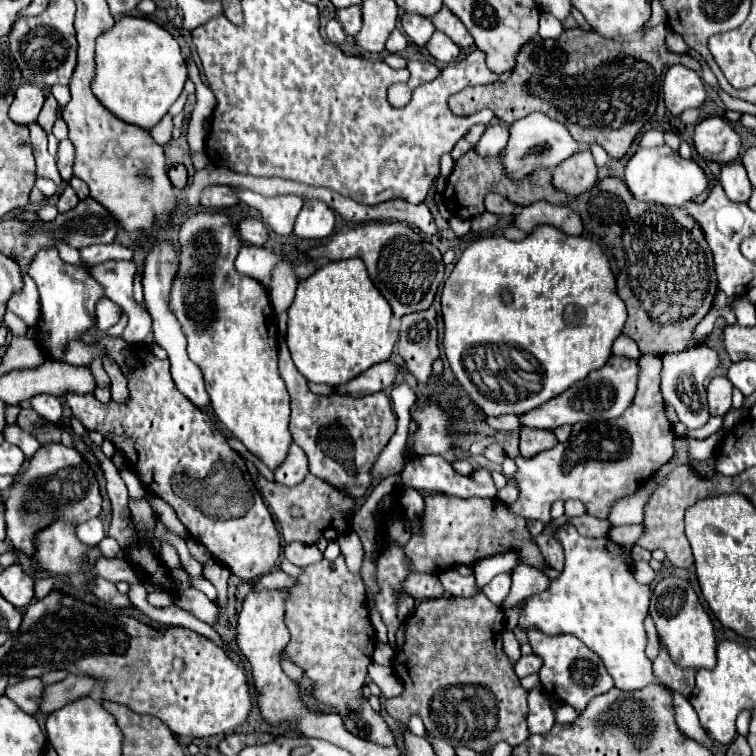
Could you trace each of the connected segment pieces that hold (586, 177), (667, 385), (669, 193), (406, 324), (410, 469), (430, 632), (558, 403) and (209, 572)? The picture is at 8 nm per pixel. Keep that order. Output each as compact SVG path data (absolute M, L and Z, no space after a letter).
M580 148L574 156L564 160L558 168L554 168L554 186L562 192L570 192L570 196L588 192L596 182L598 168L594 164L590 148Z
M698 346L698 348L688 350L688 352L664 354L662 362L664 362L664 368L662 368L662 394L664 394L664 400L676 408L680 422L688 430L702 428L710 418L704 380L710 378L714 374L714 370L718 368L718 354L710 348L706 348L706 346Z
M670 146L660 148L638 148L638 152L628 160L622 180L636 200L654 202L662 206L682 206L694 200L708 186L708 176L694 160L684 160Z
M434 308L412 312L402 318L398 350L418 382L428 382L432 362L438 358L438 328Z
M418 456L412 462L406 464L406 468L400 474L402 484L416 488L416 490L426 490L426 492L440 492L440 494L448 494L448 496L458 496L458 498L472 498L472 496L480 496L480 498L494 498L496 496L496 486L492 482L490 472L486 472L486 468L478 468L472 472L472 476L462 476L458 474L452 464L448 464L442 456Z
M478 594L474 598L424 600L404 622L404 630L404 648L394 658L394 670L404 682L404 692L398 698L386 700L386 712L394 720L406 724L412 714L420 714L430 734L442 736L442 740L450 740L454 748L466 746L478 754L484 754L498 742L508 742L514 748L528 740L528 692L520 686L520 680L514 674L514 664L502 650L502 608L492 606L484 594Z
M610 356L610 360L600 370L590 372L584 380L576 382L574 386L564 390L560 396L548 400L546 404L520 414L518 420L526 428L554 430L562 424L618 418L630 406L630 402L636 394L636 380L638 380L638 362L636 360L630 360L624 356Z
M210 558L206 564L204 564L204 576L216 586L218 590L218 606L224 606L226 604L226 584L228 584L228 578L230 578L230 570L226 568L226 564Z

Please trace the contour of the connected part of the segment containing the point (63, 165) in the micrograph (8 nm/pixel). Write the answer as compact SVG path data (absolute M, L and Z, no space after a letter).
M62 140L58 146L58 170L66 182L70 182L72 178L72 164L74 164L74 144L70 140Z

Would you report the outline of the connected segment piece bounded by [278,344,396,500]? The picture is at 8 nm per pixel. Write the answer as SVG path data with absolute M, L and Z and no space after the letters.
M286 344L280 346L278 368L292 398L290 434L292 440L306 452L310 474L328 482L336 490L344 490L354 500L362 498L374 480L372 466L378 460L378 454L396 432L396 414L392 414L390 398L384 392L362 398L314 394L308 388L308 380L294 366Z

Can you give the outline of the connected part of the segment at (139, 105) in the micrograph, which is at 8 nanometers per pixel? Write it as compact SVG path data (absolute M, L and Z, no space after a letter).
M122 16L96 40L94 94L120 120L150 130L178 100L188 78L186 62L174 36L152 20Z

